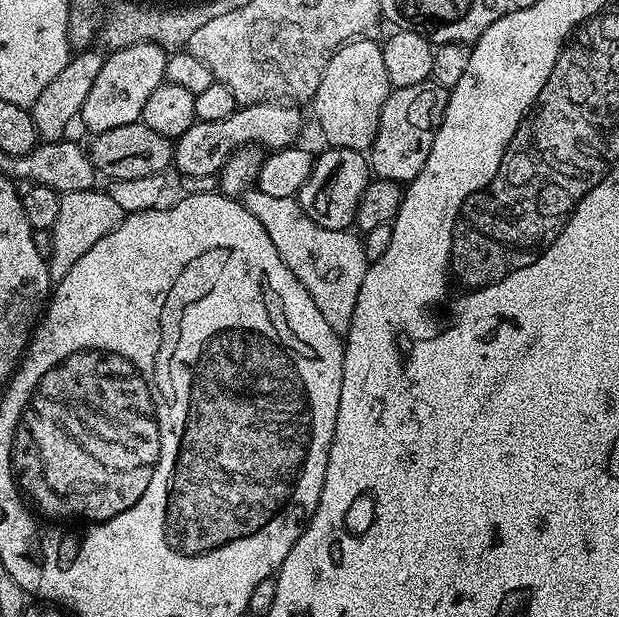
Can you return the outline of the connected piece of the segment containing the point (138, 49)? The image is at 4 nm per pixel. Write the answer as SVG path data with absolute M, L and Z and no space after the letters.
M159 42L129 45L128 48L112 51L104 59L101 70L85 97L81 113L81 121L91 134L117 130L117 126L129 126L142 121L149 94L153 94L153 90L157 90L157 86L165 80L169 52L161 45Z

